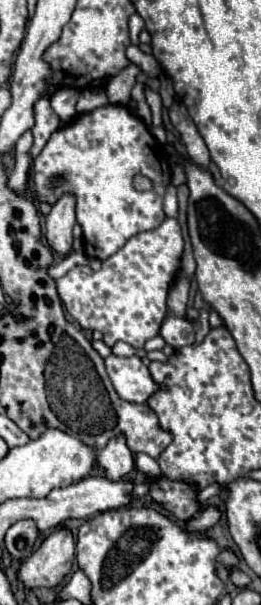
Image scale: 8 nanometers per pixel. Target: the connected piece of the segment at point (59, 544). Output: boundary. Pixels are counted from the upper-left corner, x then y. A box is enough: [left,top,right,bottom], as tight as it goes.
[19,529,75,587]

